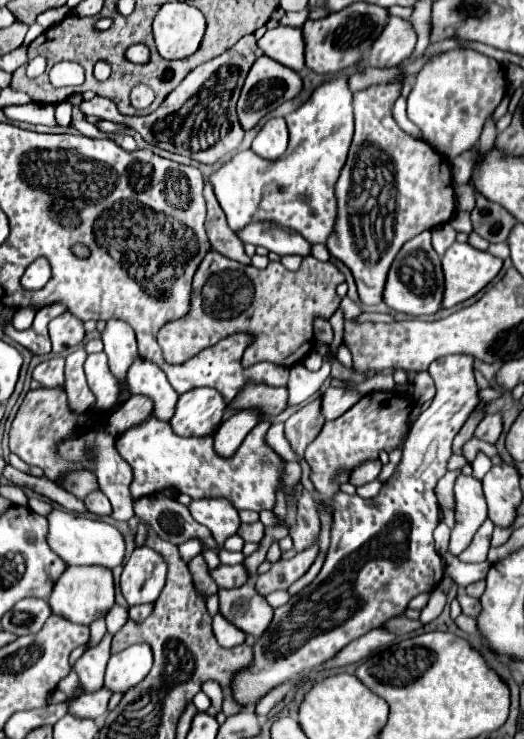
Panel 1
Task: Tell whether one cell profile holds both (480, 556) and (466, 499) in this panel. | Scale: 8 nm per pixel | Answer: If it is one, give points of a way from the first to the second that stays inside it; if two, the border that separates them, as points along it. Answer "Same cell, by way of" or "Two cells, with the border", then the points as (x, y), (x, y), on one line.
Two cells, with the border (458, 556), (472, 543), (474, 534), (482, 526), (484, 520), (488, 518)

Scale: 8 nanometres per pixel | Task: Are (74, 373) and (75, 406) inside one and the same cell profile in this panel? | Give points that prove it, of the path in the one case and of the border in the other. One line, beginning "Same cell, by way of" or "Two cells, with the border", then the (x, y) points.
Same cell, by way of (69, 382)

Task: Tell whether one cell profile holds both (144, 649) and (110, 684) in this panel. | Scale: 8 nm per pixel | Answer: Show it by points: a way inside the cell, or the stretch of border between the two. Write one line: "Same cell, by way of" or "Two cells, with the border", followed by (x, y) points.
Same cell, by way of (114, 684)

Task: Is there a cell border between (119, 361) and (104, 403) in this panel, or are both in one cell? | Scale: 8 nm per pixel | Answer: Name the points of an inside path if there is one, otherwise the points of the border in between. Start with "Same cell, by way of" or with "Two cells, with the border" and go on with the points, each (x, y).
Two cells, with the border (103, 351), (107, 356), (110, 372), (117, 380), (119, 388), (117, 395), (118, 404)

